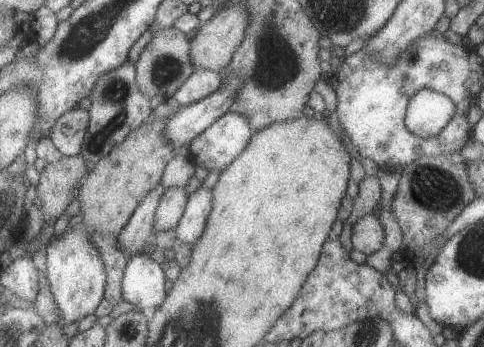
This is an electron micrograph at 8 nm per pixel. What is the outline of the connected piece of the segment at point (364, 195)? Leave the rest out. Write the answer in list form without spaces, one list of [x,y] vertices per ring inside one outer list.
[[[369,177],[360,183],[360,192],[355,199],[354,209],[351,216],[345,221],[343,229],[342,240],[344,245],[347,246],[348,251],[357,249],[354,243],[354,227],[360,219],[364,219],[366,215],[379,212],[379,206],[384,197],[384,187],[382,181],[378,177]]]

